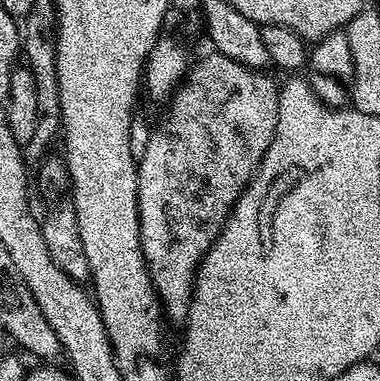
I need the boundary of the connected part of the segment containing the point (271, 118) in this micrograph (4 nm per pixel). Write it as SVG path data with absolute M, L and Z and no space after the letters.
M210 53L204 59L199 59L190 64L189 70L183 76L182 83L175 88L166 104L167 112L163 115L163 120L155 127L155 132L147 139L147 144L143 147L143 155L138 156L137 166L139 168L139 184L137 185L137 209L139 210L139 228L141 229L141 249L147 262L147 268L151 274L151 280L155 286L155 292L159 295L159 301L163 304L163 309L168 320L182 324L187 317L187 310L191 308L191 288L195 286L195 273L199 270L199 263L209 253L209 249L217 241L221 229L227 223L227 218L231 216L231 210L235 207L235 202L241 197L241 193L246 189L247 184L255 175L255 170L261 165L269 145L273 141L273 133L277 129L277 113L279 112L279 92L280 84L274 83L269 76L263 75L262 70L252 69L233 61L229 57L218 53Z

